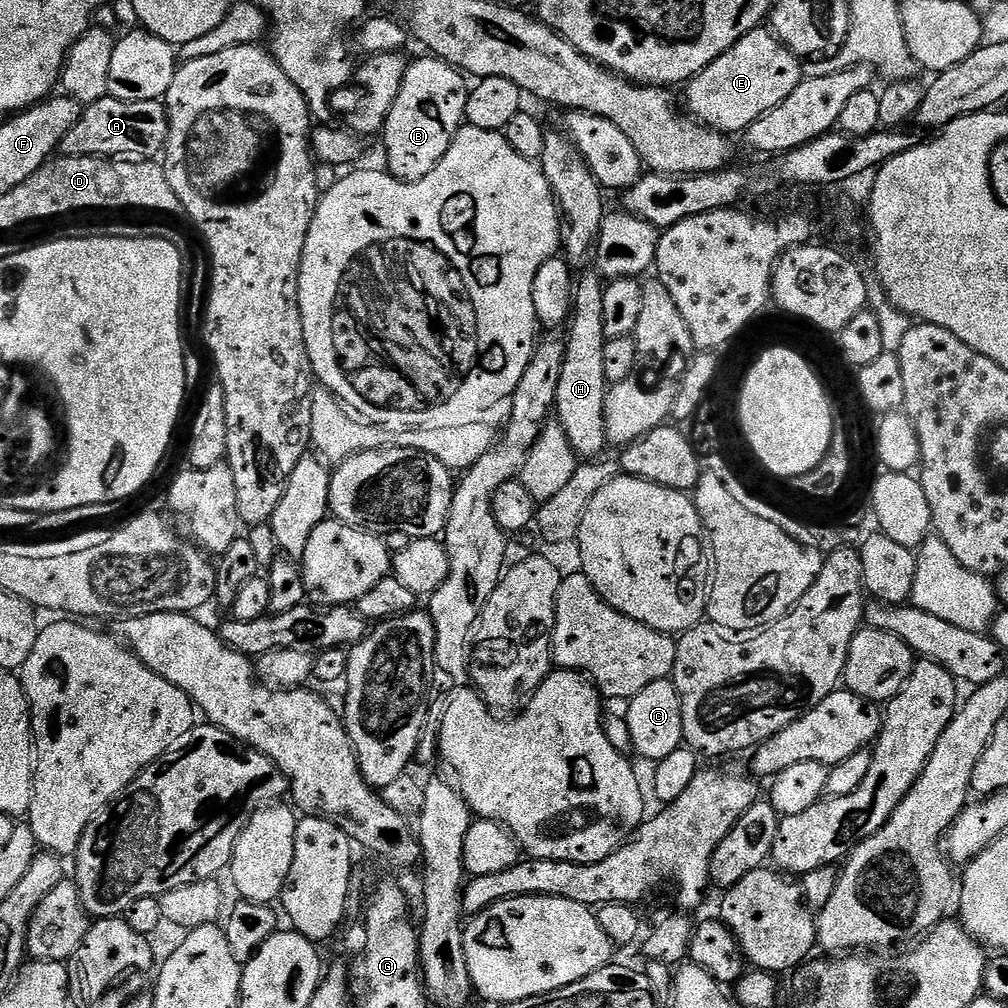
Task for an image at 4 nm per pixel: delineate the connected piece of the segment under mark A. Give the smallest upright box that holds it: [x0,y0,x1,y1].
[58,95,168,159]

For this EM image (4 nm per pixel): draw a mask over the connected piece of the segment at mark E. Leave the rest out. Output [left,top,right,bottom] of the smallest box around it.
[687,31,802,134]

